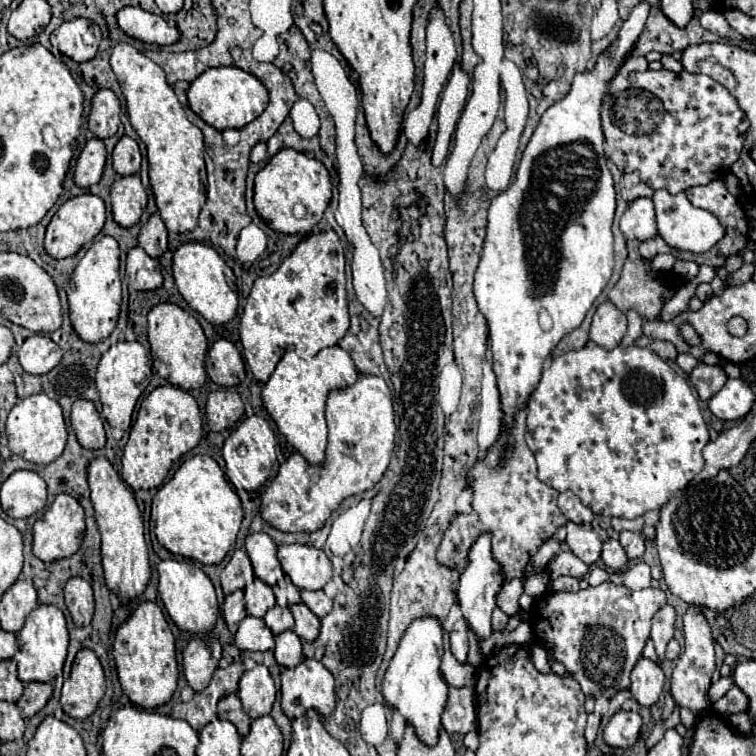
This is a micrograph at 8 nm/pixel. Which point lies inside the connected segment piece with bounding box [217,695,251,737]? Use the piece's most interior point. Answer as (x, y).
(230, 709)

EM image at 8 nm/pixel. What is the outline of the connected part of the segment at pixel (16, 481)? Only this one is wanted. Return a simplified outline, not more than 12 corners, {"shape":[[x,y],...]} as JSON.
{"shape":[[15,471],[1,485],[3,511],[25,519],[47,505],[35,471]]}

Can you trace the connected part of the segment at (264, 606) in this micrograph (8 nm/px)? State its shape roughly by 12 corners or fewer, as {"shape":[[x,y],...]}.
{"shape":[[261,579],[245,587],[247,613],[265,617],[275,595]]}

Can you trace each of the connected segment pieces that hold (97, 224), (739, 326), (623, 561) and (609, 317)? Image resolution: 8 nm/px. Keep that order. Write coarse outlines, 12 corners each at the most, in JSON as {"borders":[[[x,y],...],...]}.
{"borders":[[[93,193],[65,201],[45,233],[53,259],[73,257],[103,229]],[[741,317],[728,322],[728,330],[734,336],[747,332],[747,323]],[[607,539],[601,559],[613,571],[627,569],[627,557],[617,539]],[[601,303],[589,337],[615,349],[625,333],[627,317],[613,303]]]}

